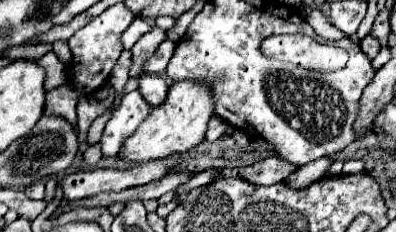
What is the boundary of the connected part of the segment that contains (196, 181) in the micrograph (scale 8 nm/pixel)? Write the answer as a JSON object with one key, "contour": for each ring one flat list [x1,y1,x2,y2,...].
{"contour":[[219,169,207,170,202,173,197,174,192,179,188,180,186,183,181,185,177,190,176,194,182,194,189,192,192,189,198,188,200,186,206,185,211,181,215,180,221,171]]}

